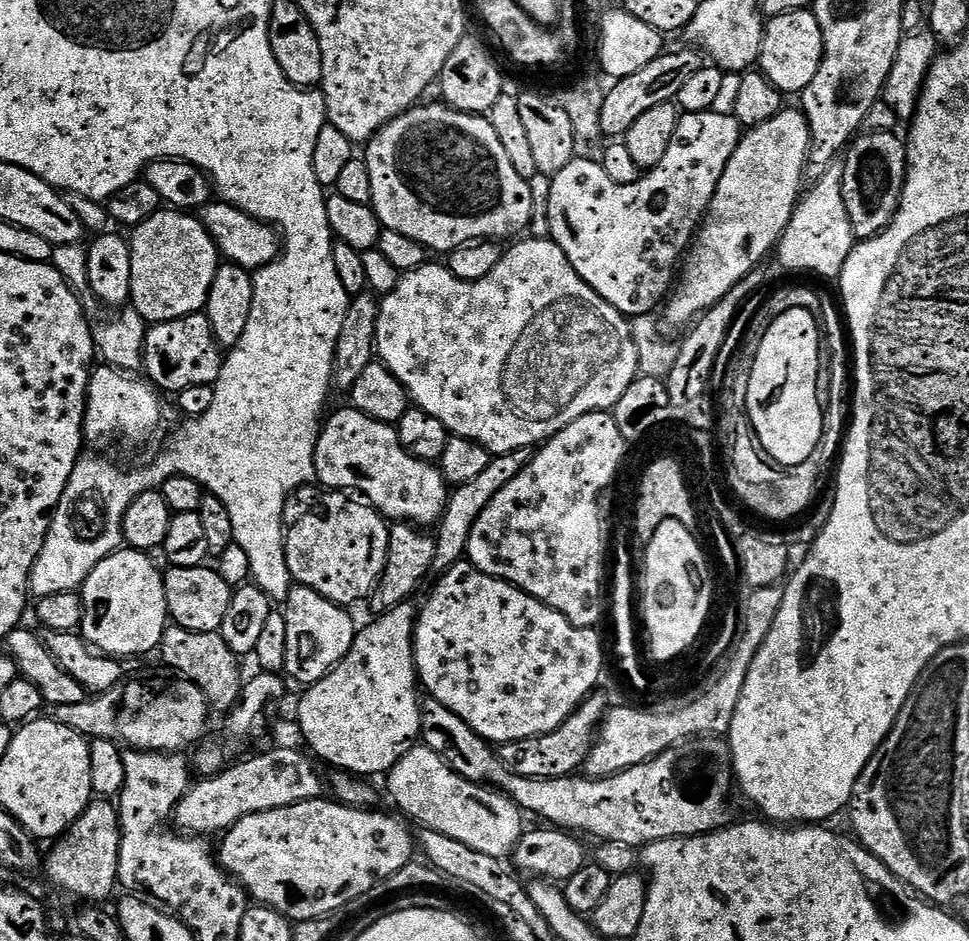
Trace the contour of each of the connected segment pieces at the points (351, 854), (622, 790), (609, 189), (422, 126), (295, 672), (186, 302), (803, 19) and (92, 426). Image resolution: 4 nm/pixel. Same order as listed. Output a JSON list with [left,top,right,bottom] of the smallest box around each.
[[218,798,414,922],[420,698,734,850],[548,111,742,318],[362,102,532,254],[284,586,358,686],[131,210,222,325],[758,10,823,94],[84,366,161,449]]

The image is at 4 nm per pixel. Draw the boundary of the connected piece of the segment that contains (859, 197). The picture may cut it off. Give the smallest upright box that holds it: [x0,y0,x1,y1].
[842,130,908,241]

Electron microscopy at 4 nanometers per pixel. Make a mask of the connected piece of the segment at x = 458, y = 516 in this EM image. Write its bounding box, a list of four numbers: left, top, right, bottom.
[434,448,533,573]

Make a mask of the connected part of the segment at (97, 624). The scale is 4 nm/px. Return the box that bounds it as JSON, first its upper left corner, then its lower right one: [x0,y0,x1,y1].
[78,547,170,658]

